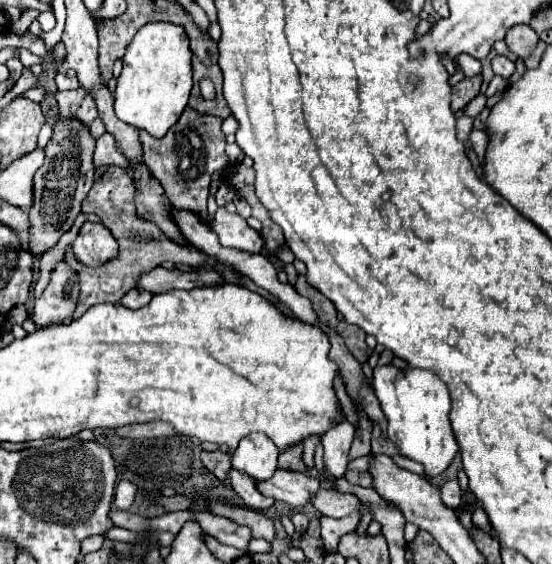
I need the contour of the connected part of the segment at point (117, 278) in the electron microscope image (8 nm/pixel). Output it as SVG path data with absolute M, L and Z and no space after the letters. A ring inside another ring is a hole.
M119 165L97 167L95 183L83 201L83 213L99 215L101 223L117 239L119 255L115 259L111 259L111 263L91 269L91 267L83 267L71 255L71 245L67 247L63 261L69 263L69 267L73 267L79 273L79 281L81 281L81 295L79 295L79 303L73 313L73 319L83 315L89 307L93 307L97 303L119 303L119 299L135 285L137 277L143 271L149 271L149 269L161 265L163 261L183 263L183 265L191 265L191 267L205 265L209 261L209 255L203 255L203 251L199 251L197 247L193 247L193 245L183 247L179 243L171 243L171 239L167 239L163 235L163 231L159 231L159 227L155 227L155 223L141 221L135 213L135 191L139 191L139 189L135 187L135 181L127 175L127 171L123 167L119 167Z

